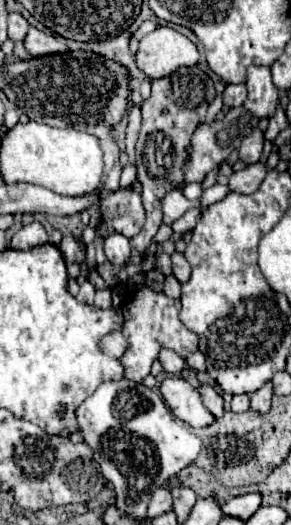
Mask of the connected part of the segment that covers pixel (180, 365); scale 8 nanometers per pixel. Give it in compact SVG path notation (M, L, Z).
M164 349L164 351L160 351L160 363L162 363L162 367L164 367L164 371L168 371L168 373L174 373L174 375L180 375L180 371L184 369L184 359L180 359L174 351L168 351L168 349Z

